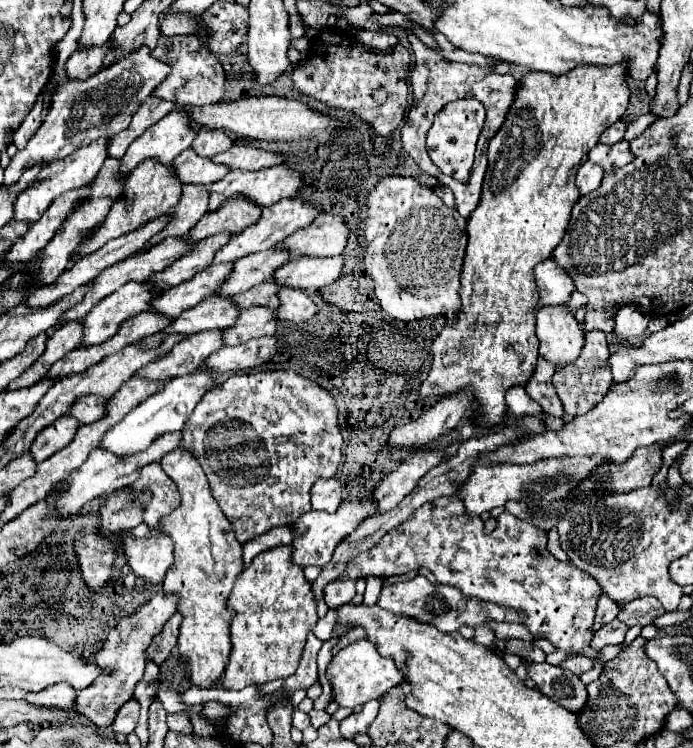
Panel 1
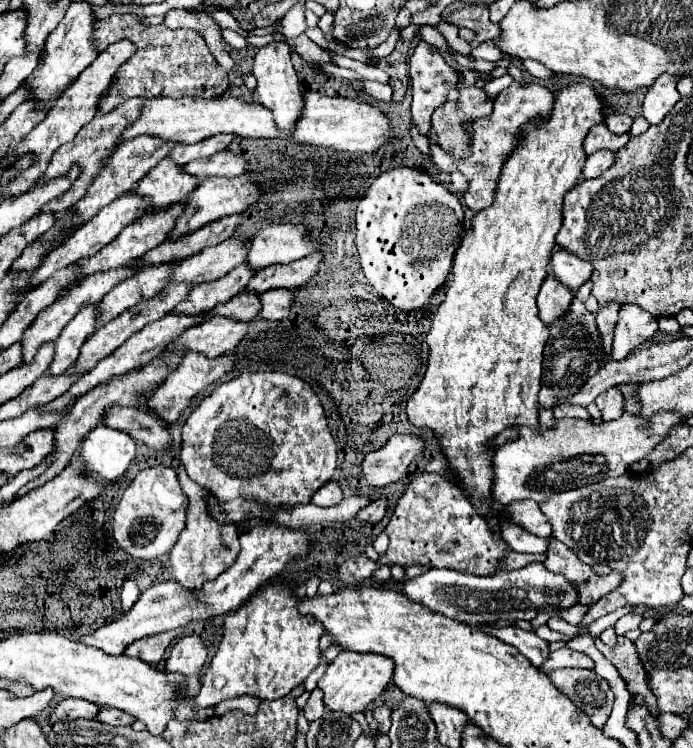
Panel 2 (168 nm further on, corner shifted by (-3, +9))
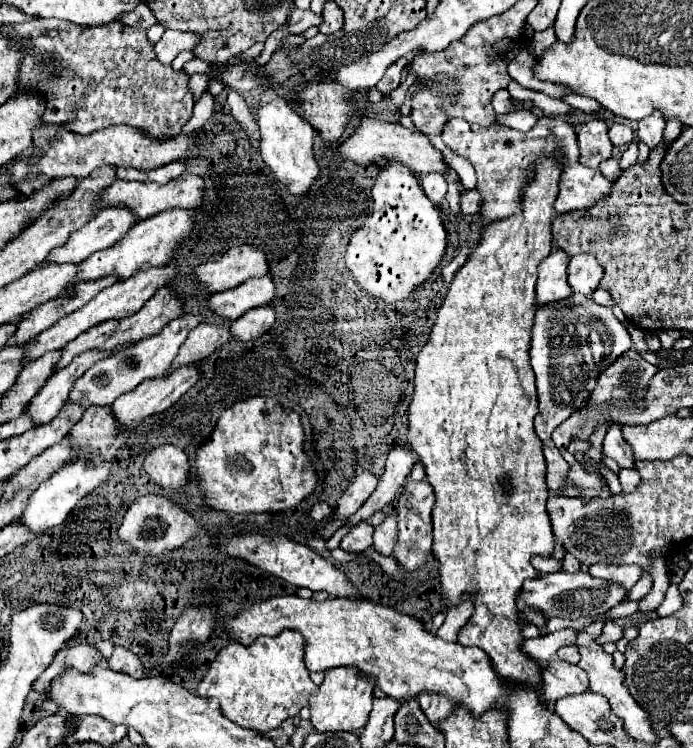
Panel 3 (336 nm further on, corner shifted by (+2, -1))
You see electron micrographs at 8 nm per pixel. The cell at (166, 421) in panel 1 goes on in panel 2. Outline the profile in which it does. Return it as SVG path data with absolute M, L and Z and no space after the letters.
M96 426L82 442L82 458L86 474L98 480L120 478L132 458L136 456L136 442L130 434L108 426Z

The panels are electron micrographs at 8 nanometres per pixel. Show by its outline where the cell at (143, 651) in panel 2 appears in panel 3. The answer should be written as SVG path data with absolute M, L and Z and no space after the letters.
M115 646L113 654L109 656L109 668L113 672L123 672L123 674L129 674L135 678L143 676L143 666L141 666L139 658L123 646Z

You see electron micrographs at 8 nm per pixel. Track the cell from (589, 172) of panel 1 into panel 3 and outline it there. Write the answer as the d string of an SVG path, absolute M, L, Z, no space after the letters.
M609 158L605 160L599 170L609 178L609 180L617 180L617 176L621 176L621 168L619 168L619 160L617 158Z

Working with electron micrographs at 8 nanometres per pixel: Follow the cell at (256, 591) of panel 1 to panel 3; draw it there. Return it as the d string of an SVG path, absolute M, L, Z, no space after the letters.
M283 630L275 638L261 636L251 646L231 642L211 662L197 694L217 698L223 714L241 728L255 732L275 730L287 718L295 718L317 690L303 664L303 650L305 640L293 630Z

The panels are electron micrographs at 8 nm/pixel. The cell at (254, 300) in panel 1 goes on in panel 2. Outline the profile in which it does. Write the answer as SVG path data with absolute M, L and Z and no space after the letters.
M242 290L234 298L230 298L230 302L226 302L222 306L214 306L214 310L210 310L210 312L228 316L228 318L236 318L236 320L252 320L260 314L260 308L262 308L260 294L246 294L246 290Z

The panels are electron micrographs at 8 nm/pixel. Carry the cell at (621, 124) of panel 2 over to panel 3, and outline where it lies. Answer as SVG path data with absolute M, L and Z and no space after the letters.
M613 124L609 128L609 138L615 146L623 146L623 144L633 142L633 130L627 124Z

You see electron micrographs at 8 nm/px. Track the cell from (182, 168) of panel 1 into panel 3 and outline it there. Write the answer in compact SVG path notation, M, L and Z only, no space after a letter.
M121 206L105 208L89 220L89 224L81 226L77 232L71 232L67 244L61 248L55 248L49 254L47 264L81 264L87 260L93 252L111 248L129 228L135 224L135 216Z

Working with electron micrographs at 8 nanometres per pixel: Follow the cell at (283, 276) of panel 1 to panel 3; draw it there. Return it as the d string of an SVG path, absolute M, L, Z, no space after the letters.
M269 274L261 278L247 280L245 284L239 284L233 290L211 294L207 300L207 306L223 320L237 320L247 310L257 306L267 306L275 296L275 286Z

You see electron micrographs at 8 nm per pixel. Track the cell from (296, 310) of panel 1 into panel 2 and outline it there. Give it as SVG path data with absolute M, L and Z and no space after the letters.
M270 290L262 294L260 316L266 320L282 320L290 316L296 290Z

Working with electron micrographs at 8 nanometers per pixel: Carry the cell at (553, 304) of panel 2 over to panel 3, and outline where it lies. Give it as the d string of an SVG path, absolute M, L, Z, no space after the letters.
M561 250L551 252L539 264L539 278L537 278L537 302L539 304L563 300L565 296L573 292L567 282L567 266L569 266L569 256Z

